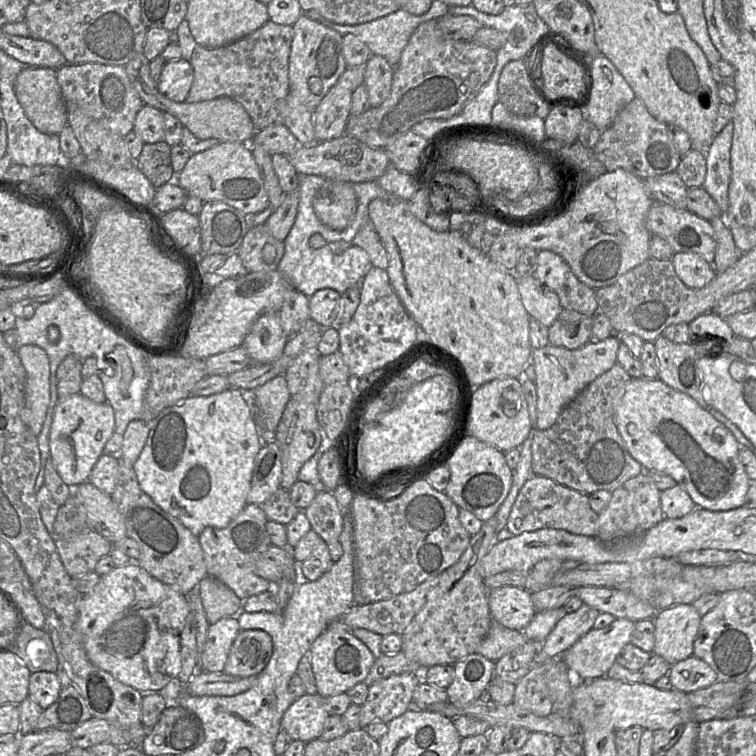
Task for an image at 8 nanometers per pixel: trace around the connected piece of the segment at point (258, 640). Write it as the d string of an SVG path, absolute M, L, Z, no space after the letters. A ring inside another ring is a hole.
M261 629L241 630L229 651L224 672L236 677L258 676L273 651L270 635Z

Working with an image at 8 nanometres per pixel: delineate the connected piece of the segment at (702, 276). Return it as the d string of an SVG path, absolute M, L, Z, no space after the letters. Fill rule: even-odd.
M675 253L672 263L679 279L692 289L703 288L716 275L715 268L696 253Z

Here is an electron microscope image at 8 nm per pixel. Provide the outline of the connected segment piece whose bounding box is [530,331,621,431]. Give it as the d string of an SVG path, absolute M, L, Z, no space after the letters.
M618 334L601 341L590 341L581 348L570 350L551 344L543 348L532 349L531 362L534 365L537 391L536 429L547 430L557 420L562 410L592 381L610 370L617 363L620 345Z

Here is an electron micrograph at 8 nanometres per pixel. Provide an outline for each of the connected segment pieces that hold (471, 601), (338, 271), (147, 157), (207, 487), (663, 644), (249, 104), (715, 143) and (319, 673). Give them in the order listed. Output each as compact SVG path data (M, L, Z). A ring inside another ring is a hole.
M496 516L483 523L478 533L471 536L469 545L459 560L438 575L438 584L430 590L425 605L414 616L402 637L402 652L423 670L436 665L454 665L469 654L476 653L492 624L488 594L483 583L482 559L496 541Z
M299 175L299 203L295 221L284 240L284 253L277 266L277 270L289 287L292 287L307 297L311 297L316 291L330 288L339 294L347 289L359 286L365 275L373 267L369 256L365 250L352 244L357 232L367 223L372 223L369 218L368 205L376 199L392 198L376 181L359 182L351 184L356 193L357 209L353 220L343 230L334 230L324 225L315 214L313 208L313 198L316 191L327 182L327 179L316 175ZM314 234L320 234L326 245L321 248L312 248L309 239ZM345 241L351 243L347 249L341 253L334 253L329 248L328 243Z
M164 140L144 143L135 165L155 188L175 180L176 175L171 164L171 146Z
M229 388L205 397L190 395L146 422L150 432L133 466L141 489L195 536L199 536L206 527L227 527L247 504L255 457L264 445L247 405L247 394L240 389Z
M680 604L658 611L654 622L653 654L663 657L670 665L693 655L694 641L697 637L701 616L692 604Z
M268 20L251 34L230 44L217 48L196 45L190 58L193 81L185 101L194 103L226 96L244 107L256 131L281 123L282 101L289 93L288 59L292 39L292 26L280 25Z
M731 120L714 136L706 153L706 176L702 185L702 188L717 203L724 217L729 205L728 189L731 179L730 149L733 128Z
M338 620L331 623L315 639L308 652L317 694L322 697L346 693L356 684L364 682L375 660L369 648L352 634L352 630Z

